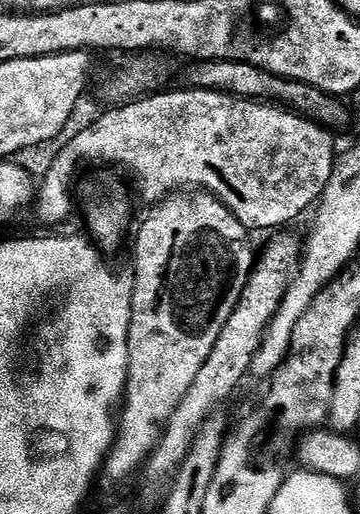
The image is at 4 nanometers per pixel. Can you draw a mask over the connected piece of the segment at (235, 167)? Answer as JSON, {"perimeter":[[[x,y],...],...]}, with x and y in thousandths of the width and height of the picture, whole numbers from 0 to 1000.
{"perimeter":[[[506,173],[475,175],[467,183],[422,179],[394,191],[311,204],[297,210],[308,214],[292,216],[267,237],[247,239],[222,261],[203,263],[186,286],[144,311],[119,356],[106,356],[103,391],[92,401],[100,420],[119,432],[175,432],[194,420],[197,352],[208,346],[219,315],[275,315],[264,319],[356,331],[369,362],[375,352],[372,368],[381,377],[386,368],[408,397],[447,393],[467,377],[511,366],[578,370],[697,451],[772,449],[772,440],[792,440],[817,424],[836,422],[883,395],[914,358],[936,305],[922,255],[911,247],[742,195],[661,191],[611,175]]]}

